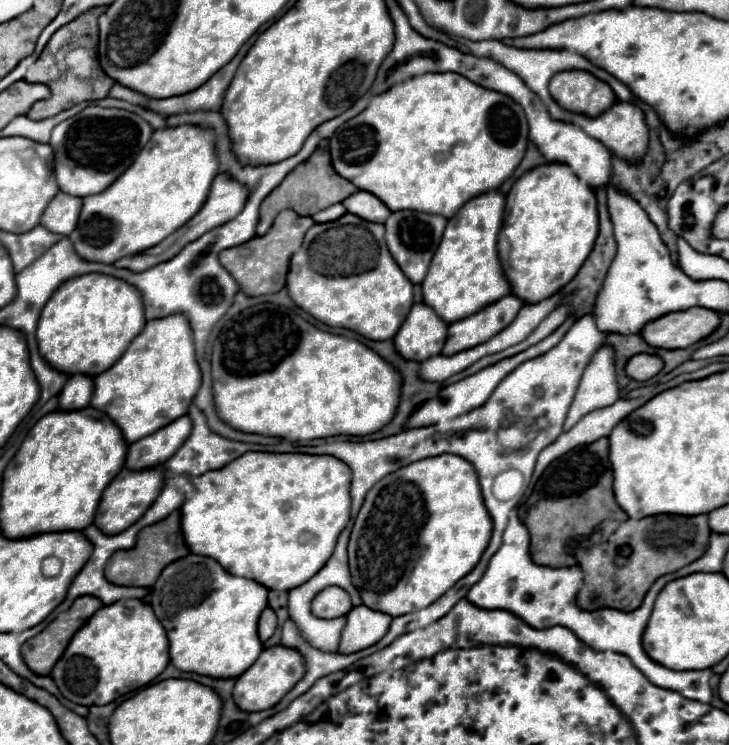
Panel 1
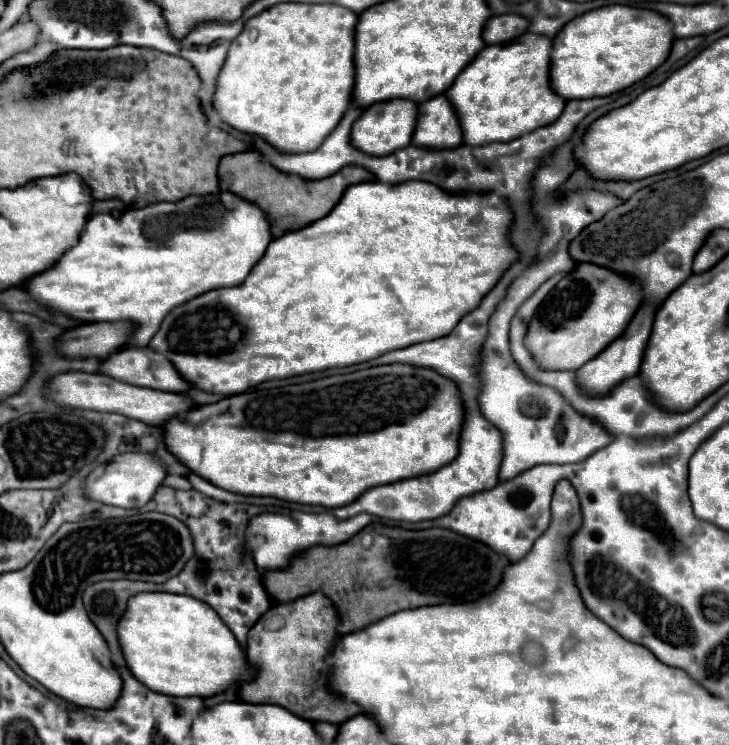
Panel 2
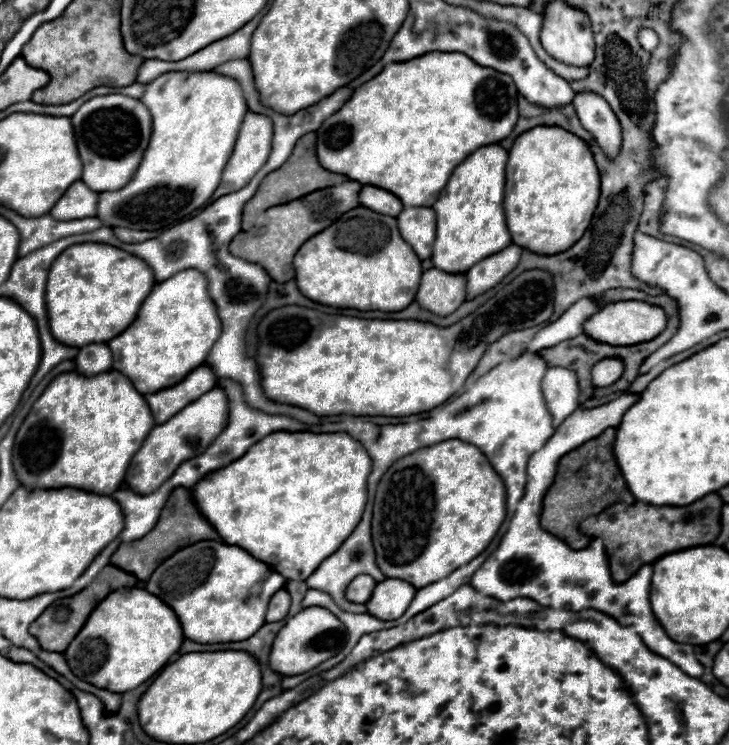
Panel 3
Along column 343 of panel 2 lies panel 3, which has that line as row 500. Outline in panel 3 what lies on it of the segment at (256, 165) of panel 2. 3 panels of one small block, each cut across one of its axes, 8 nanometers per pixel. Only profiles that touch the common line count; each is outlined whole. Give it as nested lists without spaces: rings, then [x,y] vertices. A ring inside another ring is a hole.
[[[176,488],[172,492],[172,496],[168,498],[164,510],[160,512],[160,518],[156,522],[156,526],[140,540],[134,542],[122,542],[118,546],[118,550],[112,554],[110,564],[134,574],[140,580],[148,580],[154,572],[154,568],[166,560],[168,556],[172,556],[178,548],[190,546],[198,540],[220,540],[220,534],[208,524],[208,520],[200,514],[196,502],[192,500],[192,488]]]

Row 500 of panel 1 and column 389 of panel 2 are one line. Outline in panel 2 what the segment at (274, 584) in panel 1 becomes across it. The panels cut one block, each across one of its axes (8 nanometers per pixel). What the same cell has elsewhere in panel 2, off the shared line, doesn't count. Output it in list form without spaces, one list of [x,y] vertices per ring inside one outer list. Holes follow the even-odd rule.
[[[364,182],[350,186],[344,192],[344,198],[336,204],[336,208],[320,222],[314,222],[306,228],[282,234],[280,238],[272,240],[264,258],[252,268],[250,276],[246,278],[244,284],[232,286],[232,288],[216,288],[210,290],[198,298],[192,298],[190,302],[174,308],[162,322],[158,334],[152,338],[148,346],[154,350],[160,350],[164,356],[168,356],[176,370],[194,384],[194,388],[214,392],[214,394],[242,394],[248,388],[262,384],[266,380],[280,380],[280,378],[290,378],[290,376],[300,376],[308,372],[320,372],[328,368],[342,368],[342,366],[352,366],[360,364],[366,360],[372,360],[376,356],[382,356],[384,352],[396,350],[396,348],[406,348],[424,340],[436,340],[440,336],[450,334],[454,326],[460,322],[462,316],[470,314],[476,310],[502,274],[520,258],[518,250],[514,250],[508,234],[510,226],[514,222],[514,214],[508,206],[508,202],[498,196],[496,192],[446,192],[440,190],[440,186],[432,182],[404,182],[404,184],[384,184],[384,182]]]

